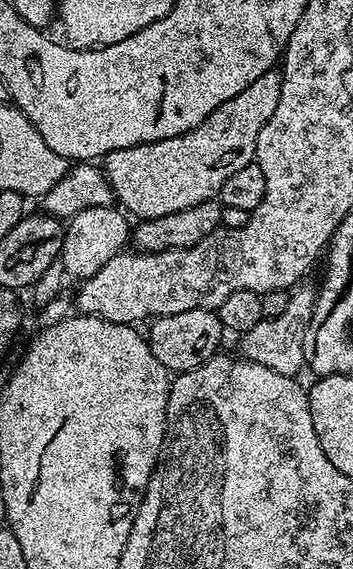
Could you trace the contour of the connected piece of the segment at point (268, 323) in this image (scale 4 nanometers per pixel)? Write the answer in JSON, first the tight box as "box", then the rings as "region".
{"box":[239,286,317,378],"region":[[[300,286],[289,295],[286,310],[278,314],[278,318],[265,318],[258,322],[258,326],[250,326],[250,330],[239,333],[239,355],[250,362],[258,362],[258,366],[266,366],[278,374],[296,378],[305,371],[304,343],[308,327],[312,324],[312,315],[316,309],[317,289]]]}

